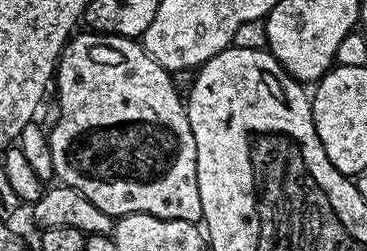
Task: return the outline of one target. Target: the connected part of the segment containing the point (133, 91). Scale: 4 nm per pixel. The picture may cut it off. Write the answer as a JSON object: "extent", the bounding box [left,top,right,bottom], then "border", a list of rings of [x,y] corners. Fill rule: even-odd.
{"extent":[47,32,203,224],"border":[[[79,32],[63,47],[59,56],[57,69],[53,79],[54,89],[59,89],[59,119],[55,127],[47,135],[49,148],[52,150],[54,177],[64,186],[77,188],[85,200],[93,200],[101,212],[111,215],[118,220],[126,214],[152,214],[158,218],[176,218],[196,224],[203,222],[203,209],[201,208],[201,192],[197,188],[197,144],[193,140],[193,128],[189,128],[189,116],[181,90],[175,87],[172,75],[143,46],[142,41],[125,36],[112,34],[96,34],[94,32]]]}

